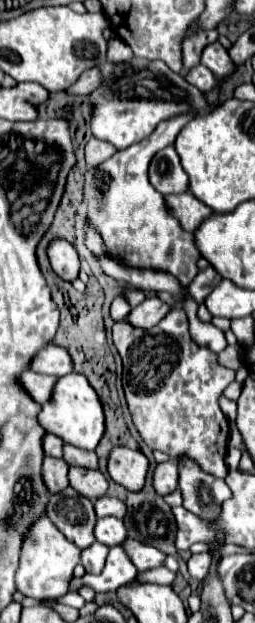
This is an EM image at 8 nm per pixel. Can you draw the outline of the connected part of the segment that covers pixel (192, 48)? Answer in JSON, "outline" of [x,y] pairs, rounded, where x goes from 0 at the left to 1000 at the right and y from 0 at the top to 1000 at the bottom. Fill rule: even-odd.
{"outline":[[[824,48],[824,51],[769,51],[761,58],[729,61],[714,67],[714,96],[722,96],[722,116],[753,112],[761,106],[784,103],[784,90],[792,90],[792,77],[847,67],[855,61],[855,51],[847,48]]]}

